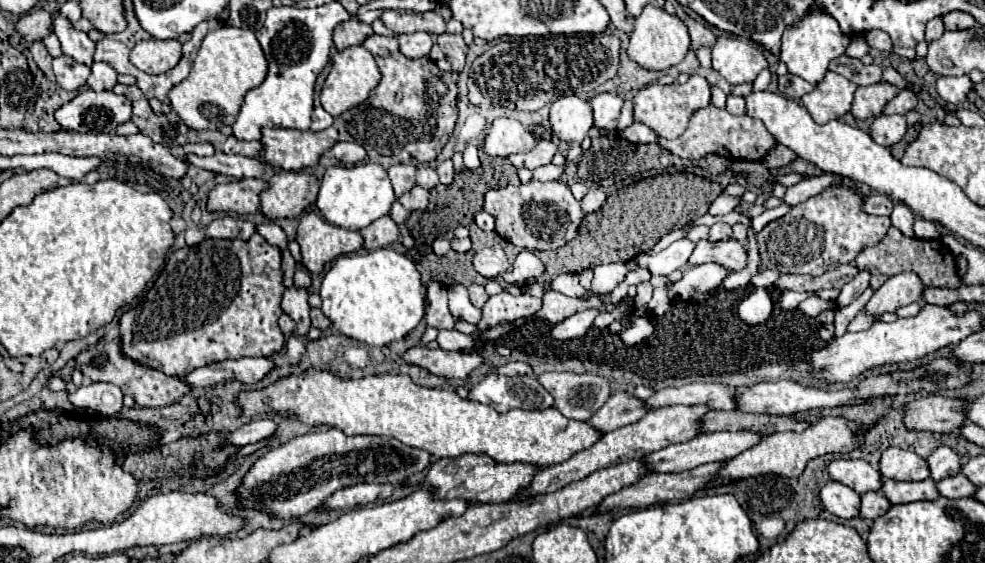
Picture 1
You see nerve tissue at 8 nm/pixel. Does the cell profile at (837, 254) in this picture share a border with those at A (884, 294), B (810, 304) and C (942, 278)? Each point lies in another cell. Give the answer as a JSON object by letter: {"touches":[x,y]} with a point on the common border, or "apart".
{"A":"apart","B":"apart","C":{"touches":[872,246]}}

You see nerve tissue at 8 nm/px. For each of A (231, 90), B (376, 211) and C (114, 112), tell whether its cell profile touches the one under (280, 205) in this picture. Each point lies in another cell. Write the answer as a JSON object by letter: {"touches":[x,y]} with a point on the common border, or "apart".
{"A":"apart","B":{"touches":[317,194]},"C":"apart"}

